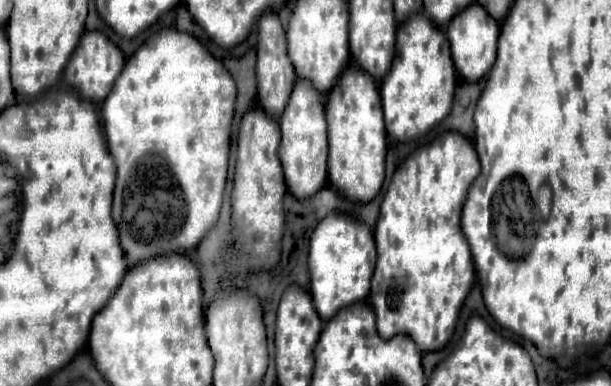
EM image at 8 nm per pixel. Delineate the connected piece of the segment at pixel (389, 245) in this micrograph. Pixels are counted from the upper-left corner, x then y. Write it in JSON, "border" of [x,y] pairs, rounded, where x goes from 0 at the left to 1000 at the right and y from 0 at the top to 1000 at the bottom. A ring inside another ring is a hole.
{"border":[[[732,342],[705,373],[682,383],[646,440],[614,580],[617,684],[604,762],[624,876],[643,876],[653,860],[663,860],[692,912],[722,907],[735,886],[748,839],[751,798],[777,731],[774,668],[768,632],[755,601],[755,528],[761,523],[761,497],[781,451],[784,415],[774,368],[751,342]]]}

